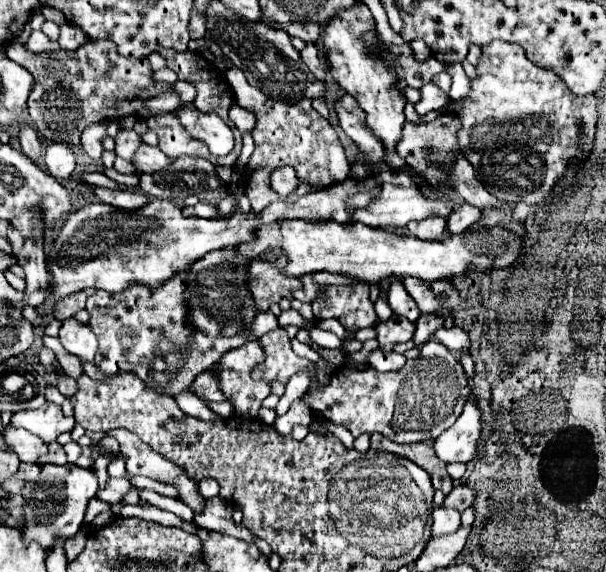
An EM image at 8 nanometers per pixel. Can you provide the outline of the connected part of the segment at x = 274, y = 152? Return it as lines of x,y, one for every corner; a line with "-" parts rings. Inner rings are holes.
236,67
226,71
226,81
230,83
238,105
244,109
250,109
256,115
256,127
252,131
256,149
250,157
248,169
252,169
254,165
262,165
262,159
268,159
276,165
292,165
300,179
300,185
294,191
292,199
318,191
318,189
324,189
328,185
340,183
348,177
348,161
344,155
344,147
342,147
334,127
314,111
310,99
302,99
296,105
286,105
286,103
266,99
266,95
262,95
262,91
254,89
246,81
242,71
238,71
-
286,139
290,139
290,141
286,141

